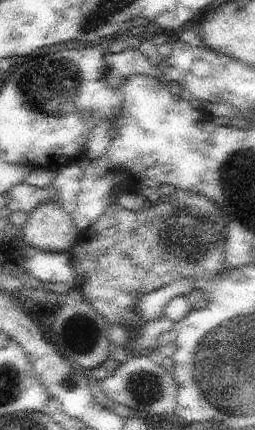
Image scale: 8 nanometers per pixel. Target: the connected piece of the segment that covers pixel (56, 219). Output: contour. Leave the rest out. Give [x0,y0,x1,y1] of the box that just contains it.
[21,200,79,252]

